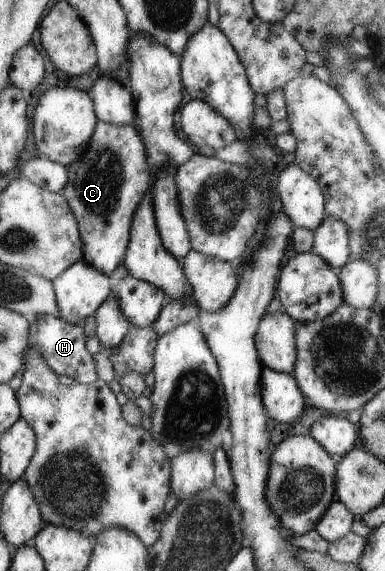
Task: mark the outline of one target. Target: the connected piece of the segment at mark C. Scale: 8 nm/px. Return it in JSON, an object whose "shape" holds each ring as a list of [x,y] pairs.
{"shape":[[[97,122],[95,132],[79,160],[75,160],[67,167],[69,180],[61,194],[69,203],[77,219],[81,242],[83,242],[83,259],[87,264],[97,268],[99,272],[110,275],[123,262],[131,236],[133,216],[143,200],[143,194],[152,185],[151,166],[147,164],[147,148],[143,144],[137,128],[133,124],[109,124]]]}

